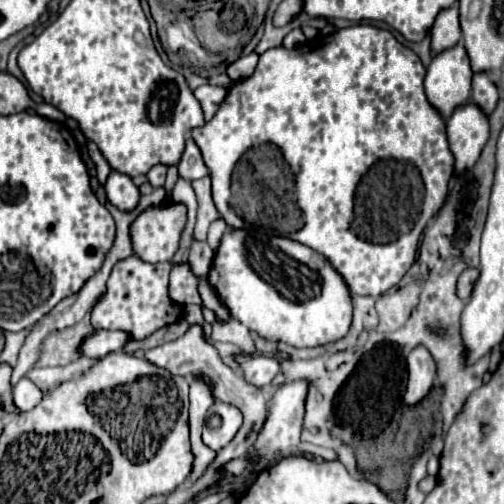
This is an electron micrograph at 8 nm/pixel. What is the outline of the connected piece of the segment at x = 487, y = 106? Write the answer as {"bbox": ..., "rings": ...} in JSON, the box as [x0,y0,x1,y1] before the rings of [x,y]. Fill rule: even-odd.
{"bbox":[471,73,499,117],"rings":[[[481,73],[481,75],[473,75],[471,101],[473,105],[477,105],[487,117],[495,111],[497,101],[499,101],[499,91],[495,87],[495,83],[491,81],[489,75]]]}

